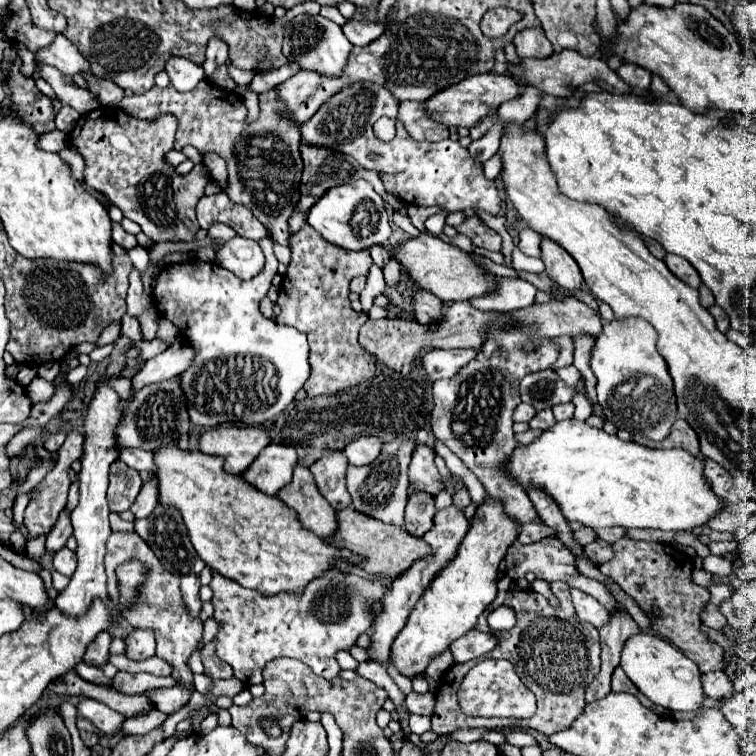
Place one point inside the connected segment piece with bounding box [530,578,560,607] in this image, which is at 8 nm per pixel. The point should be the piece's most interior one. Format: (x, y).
(539, 585)

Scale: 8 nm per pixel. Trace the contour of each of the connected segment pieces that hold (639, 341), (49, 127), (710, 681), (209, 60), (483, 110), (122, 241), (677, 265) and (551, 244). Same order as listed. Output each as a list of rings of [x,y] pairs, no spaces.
[[[642,317],[606,321],[600,337],[594,337],[590,369],[596,375],[598,403],[608,421],[618,429],[638,431],[652,441],[668,437],[670,427],[676,421],[674,383],[668,375],[666,361],[656,353],[656,331],[648,321]]]
[[[20,59],[12,65],[6,85],[12,89],[10,103],[16,115],[28,121],[36,133],[50,133],[56,129],[54,125],[54,105],[52,99],[38,91],[34,79],[24,77],[20,71]]]
[[[712,671],[702,675],[702,689],[712,699],[722,699],[734,691],[734,683],[726,677],[724,671]]]
[[[212,37],[206,47],[206,61],[202,63],[206,75],[210,75],[218,65],[226,63],[226,59],[228,59],[228,45],[222,39]]]
[[[482,73],[482,75],[472,75],[470,79],[464,79],[458,85],[452,85],[436,93],[432,99],[426,101],[426,109],[430,117],[446,123],[448,127],[468,127],[470,129],[470,127],[476,127],[482,117],[490,115],[504,101],[510,101],[514,97],[520,97],[520,87],[510,77],[496,75],[496,73]]]
[[[114,223],[114,225],[112,225],[112,239],[114,239],[120,247],[124,247],[126,251],[138,245],[136,237],[134,237],[134,235],[130,235],[130,233],[126,233],[126,231],[122,229],[122,225],[120,225],[120,223]]]
[[[668,253],[666,259],[664,259],[664,263],[666,263],[666,267],[668,267],[678,279],[682,279],[684,283],[688,283],[688,285],[694,287],[694,289],[700,287],[700,275],[696,273],[696,269],[694,269],[686,259]]]
[[[542,237],[540,249],[542,249],[540,259],[546,265],[548,277],[566,289],[580,289],[582,273],[580,273],[578,263],[574,261],[574,257],[548,237]]]

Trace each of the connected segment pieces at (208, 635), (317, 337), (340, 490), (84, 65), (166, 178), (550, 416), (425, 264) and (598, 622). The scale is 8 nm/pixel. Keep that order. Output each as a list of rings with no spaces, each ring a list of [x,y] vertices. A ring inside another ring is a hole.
[[[210,617],[206,623],[204,623],[204,639],[200,639],[200,645],[196,647],[196,649],[200,649],[200,647],[204,647],[204,643],[206,641],[212,641],[214,637],[216,637],[216,633],[218,633],[218,629],[220,629],[220,625],[218,625],[218,621],[214,619],[214,617]]]
[[[304,225],[290,237],[292,261],[280,287],[280,325],[292,325],[306,333],[310,343],[312,373],[304,383],[308,397],[324,393],[338,393],[358,383],[368,381],[376,371],[376,361],[362,351],[358,343],[358,329],[366,323],[368,315],[356,313],[350,307],[348,285],[356,275],[368,275],[372,257],[368,251],[346,251],[330,245],[310,225]]]
[[[324,451],[322,459],[312,463],[310,471],[316,479],[318,491],[328,499],[334,511],[346,509],[352,505],[350,495],[346,491],[346,455],[342,451]]]
[[[58,35],[54,43],[48,49],[42,49],[40,53],[36,53],[36,57],[70,77],[72,75],[82,75],[82,77],[92,75],[88,61],[82,57],[76,45],[72,45],[72,41],[68,41],[64,35]]]
[[[119,108],[97,109],[83,115],[78,119],[76,127],[68,135],[70,147],[74,147],[78,153],[84,155],[86,169],[84,169],[84,183],[104,193],[112,205],[120,207],[124,217],[136,221],[142,227],[142,233],[150,237],[154,243],[160,241],[194,241],[198,227],[196,221],[196,203],[204,195],[204,187],[208,185],[208,177],[192,177],[192,175],[178,175],[172,165],[166,163],[164,155],[172,149],[176,133],[176,119],[172,115],[164,115],[154,123],[134,119]]]
[[[544,409],[544,411],[538,411],[536,413],[536,417],[530,421],[530,429],[550,429],[552,425],[556,423],[556,419],[554,419],[554,413],[552,413],[552,409]]]
[[[420,233],[416,239],[402,243],[400,249],[394,251],[392,247],[388,247],[388,251],[400,265],[404,265],[408,269],[408,273],[414,277],[414,281],[418,285],[432,291],[444,303],[484,297],[498,289],[498,277],[494,273],[486,271],[470,253],[462,251],[460,247],[446,245],[432,235]]]
[[[572,589],[572,601],[574,601],[574,607],[576,607],[576,615],[582,621],[592,623],[596,629],[604,627],[610,621],[610,615],[606,613],[606,609],[596,599],[586,595],[584,591]]]

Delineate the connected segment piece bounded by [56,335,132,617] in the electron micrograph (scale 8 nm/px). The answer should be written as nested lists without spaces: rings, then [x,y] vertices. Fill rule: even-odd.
[[[120,335],[114,341],[114,351],[110,353],[110,365],[104,373],[102,383],[98,385],[94,399],[88,405],[88,413],[84,419],[84,455],[82,455],[82,471],[80,471],[80,503],[72,513],[72,527],[74,537],[78,541],[78,569],[72,575],[68,587],[56,597],[56,607],[66,615],[80,615],[84,613],[90,603],[96,597],[106,597],[106,573],[104,573],[104,551],[108,535],[112,533],[110,521],[108,521],[108,503],[106,503],[106,489],[108,489],[108,473],[110,465],[120,457],[122,447],[116,445],[116,425],[120,425],[120,397],[118,393],[108,385],[112,379],[122,377],[122,371],[126,369],[126,357],[124,353],[132,347],[132,341],[126,335]]]

